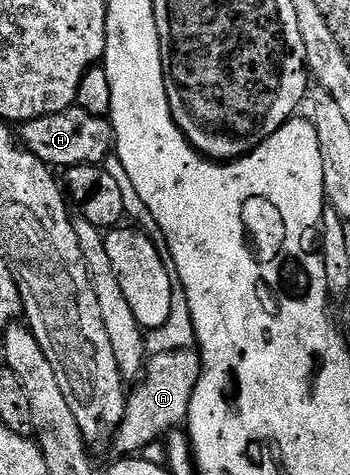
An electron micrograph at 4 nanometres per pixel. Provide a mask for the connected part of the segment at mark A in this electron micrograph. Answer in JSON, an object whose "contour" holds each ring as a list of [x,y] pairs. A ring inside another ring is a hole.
{"contour":[[[197,349],[177,350],[176,352],[160,352],[150,354],[144,367],[145,377],[137,383],[135,390],[129,391],[126,400],[126,414],[118,425],[118,433],[113,439],[115,446],[122,456],[134,456],[145,446],[150,446],[154,441],[187,421],[190,417],[192,396],[196,392],[196,384],[200,380],[202,371],[202,356]]]}

